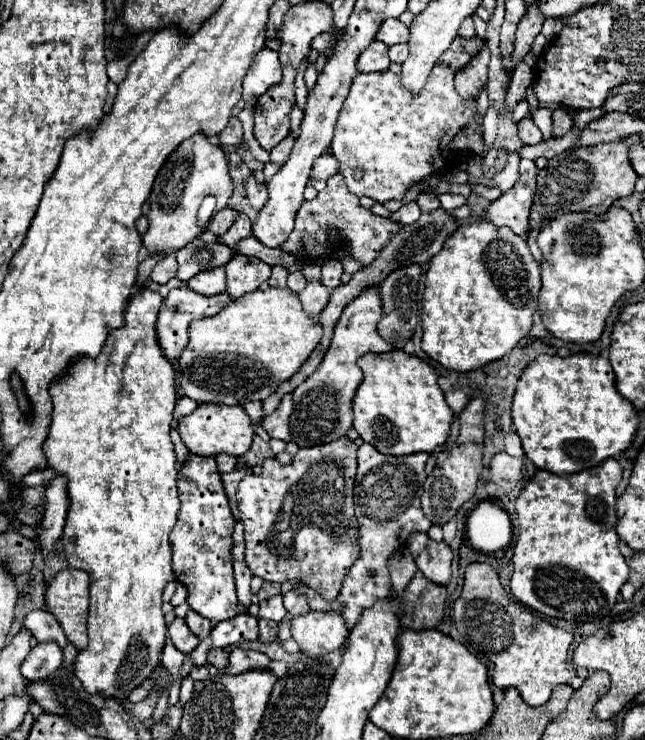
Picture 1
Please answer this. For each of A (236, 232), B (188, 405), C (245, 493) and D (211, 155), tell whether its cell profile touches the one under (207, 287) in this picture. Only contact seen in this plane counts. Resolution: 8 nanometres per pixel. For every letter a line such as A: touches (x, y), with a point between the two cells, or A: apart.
A: apart
B: apart
C: apart
D: apart

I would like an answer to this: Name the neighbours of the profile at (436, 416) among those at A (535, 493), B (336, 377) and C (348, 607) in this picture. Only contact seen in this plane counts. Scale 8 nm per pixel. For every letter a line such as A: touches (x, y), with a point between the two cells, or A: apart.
A: apart
B: touches (362, 378)
C: touches (394, 455)

